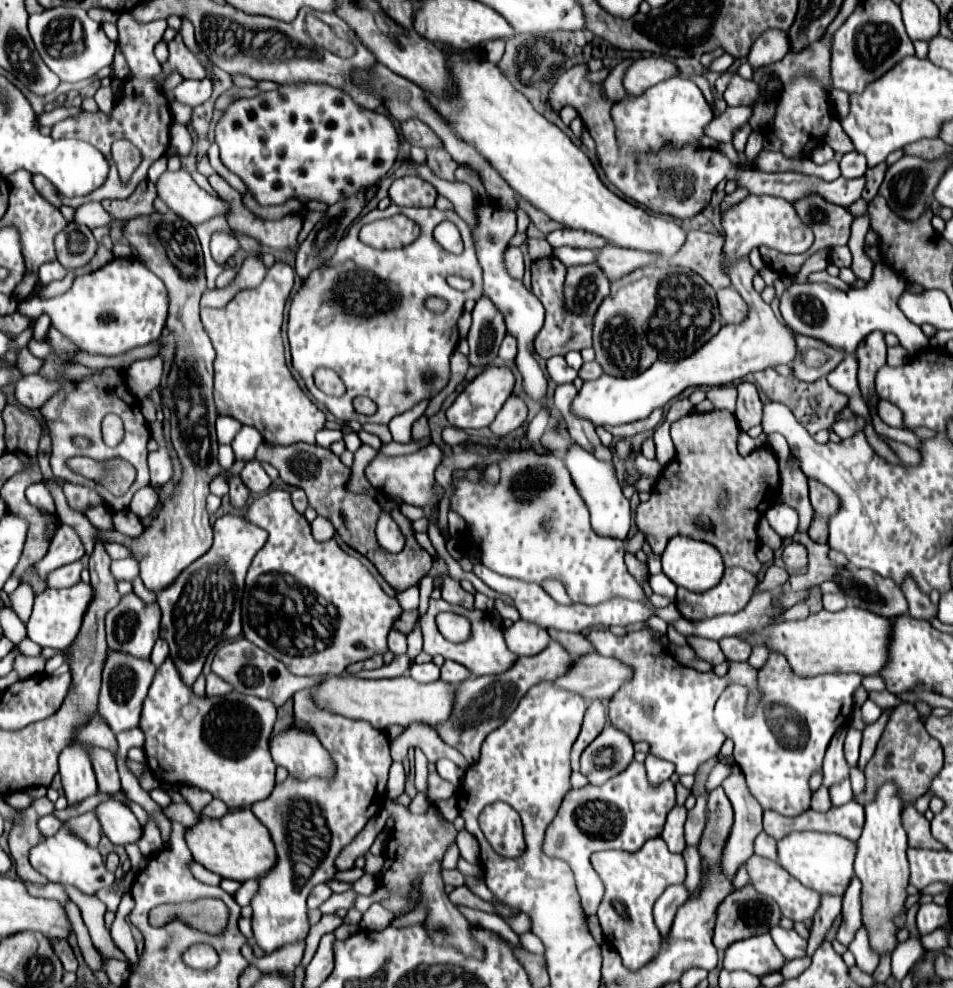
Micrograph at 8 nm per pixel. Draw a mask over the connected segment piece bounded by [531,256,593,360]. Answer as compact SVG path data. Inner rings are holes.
M547 256L541 260L535 260L531 266L531 288L533 294L541 300L545 308L545 324L541 332L537 332L533 340L533 348L541 358L551 358L551 356L565 356L571 350L583 350L591 348L591 328L593 328L593 316L577 316L575 312L569 312L565 308L565 296L563 296L563 282L565 282L565 264L555 258Z

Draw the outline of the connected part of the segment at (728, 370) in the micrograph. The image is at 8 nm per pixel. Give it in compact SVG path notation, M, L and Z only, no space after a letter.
M747 256L745 260L733 260L733 264L729 264L729 278L733 288L749 304L749 316L741 324L725 324L713 336L713 340L705 342L705 346L701 346L697 352L693 352L693 356L687 356L685 360L657 360L651 368L647 368L647 372L631 378L613 378L609 374L603 374L597 380L585 382L573 398L573 414L577 418L589 420L595 428L621 426L647 418L653 410L663 408L669 400L679 396L689 386L725 386L749 372L775 368L779 364L791 364L797 356L795 334L775 318L771 306L765 304L753 290L751 280L755 274L757 270L751 266Z

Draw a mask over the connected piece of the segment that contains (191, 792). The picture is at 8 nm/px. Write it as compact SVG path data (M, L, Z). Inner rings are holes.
M181 786L181 796L185 798L185 802L191 806L191 810L197 814L203 810L205 804L211 802L211 794L207 790L201 790L201 788L195 788L195 786Z

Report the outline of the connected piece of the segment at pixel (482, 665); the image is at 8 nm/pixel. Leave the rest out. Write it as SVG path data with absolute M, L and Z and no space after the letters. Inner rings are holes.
M429 600L429 608L427 612L419 618L419 626L421 626L421 634L423 634L423 652L435 656L435 654L441 654L445 660L453 660L453 662L459 662L463 664L467 670L471 670L473 676L485 676L485 674L499 674L499 672L505 672L507 668L511 668L511 664L517 660L517 656L507 648L505 644L505 638L503 638L503 628L501 626L495 626L489 618L489 614L485 612L479 612L479 610L465 610L461 606L453 606L453 604L447 604L445 600ZM439 612L453 612L453 614L461 614L465 616L469 622L471 622L471 636L467 642L461 642L461 644L453 644L449 640L445 640L441 636L441 632L437 630L437 624L435 624L435 616Z

